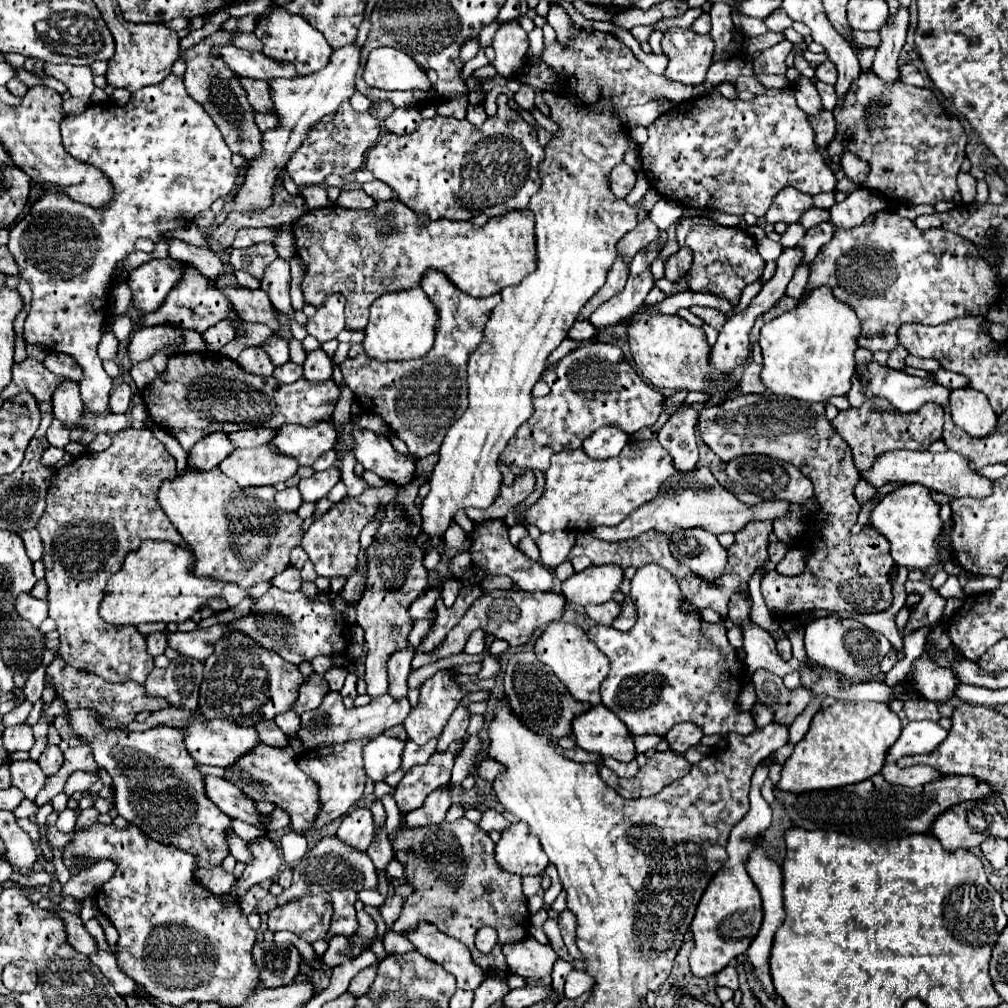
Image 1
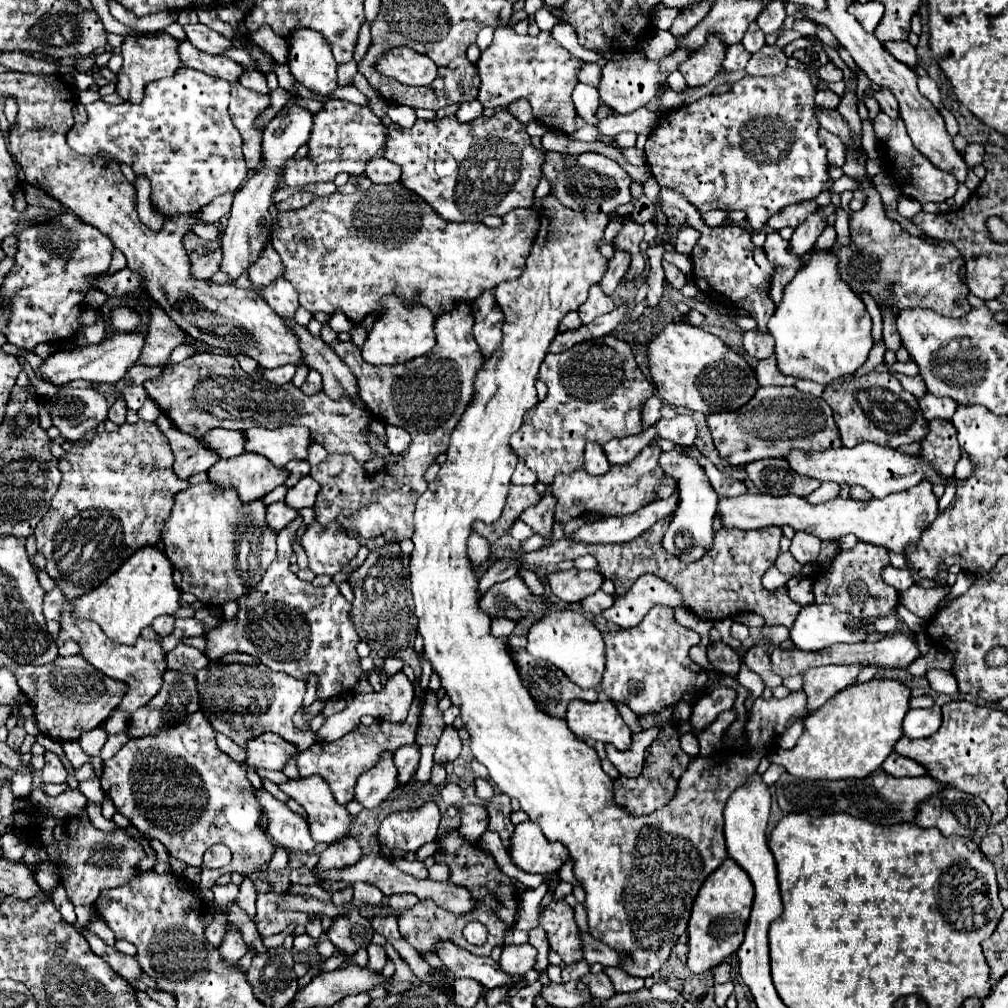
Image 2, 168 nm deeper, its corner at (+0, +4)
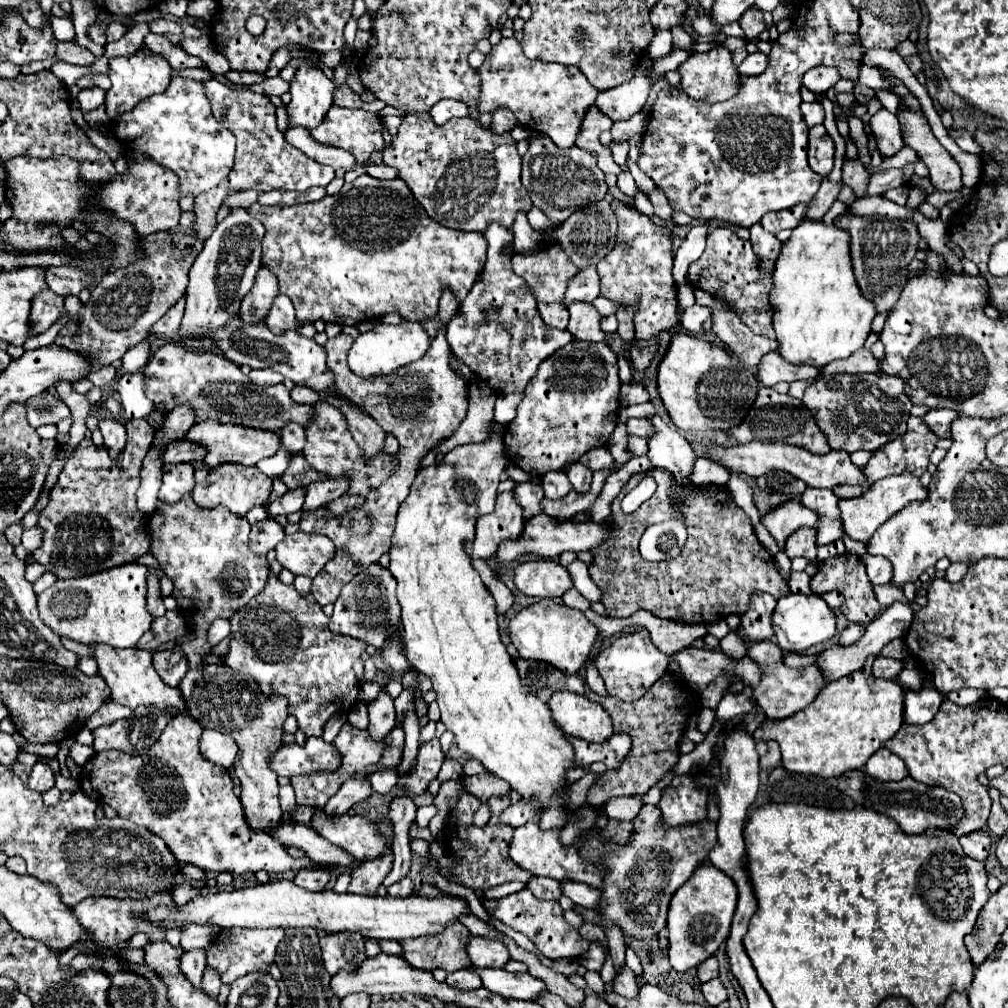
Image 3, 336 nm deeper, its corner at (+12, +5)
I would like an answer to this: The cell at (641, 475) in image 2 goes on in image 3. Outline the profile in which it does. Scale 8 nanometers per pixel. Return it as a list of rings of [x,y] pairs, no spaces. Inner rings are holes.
[[[552,471],[542,477],[544,495],[548,499],[562,499],[572,491],[572,483],[568,483],[568,477],[564,471]]]

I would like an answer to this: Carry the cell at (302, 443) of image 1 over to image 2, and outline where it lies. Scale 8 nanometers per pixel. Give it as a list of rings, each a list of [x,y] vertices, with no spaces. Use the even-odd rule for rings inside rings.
[[[248,428],[244,452],[254,452],[268,458],[282,468],[290,460],[308,458],[308,444],[312,442],[308,428]]]

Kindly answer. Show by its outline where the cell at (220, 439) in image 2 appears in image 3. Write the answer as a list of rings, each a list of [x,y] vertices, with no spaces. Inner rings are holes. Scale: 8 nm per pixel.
[[[182,439],[182,441],[170,443],[166,453],[162,455],[162,459],[164,459],[164,463],[182,463],[182,461],[200,463],[200,461],[204,461],[206,455],[208,455],[208,451],[204,447],[188,441],[188,439]]]

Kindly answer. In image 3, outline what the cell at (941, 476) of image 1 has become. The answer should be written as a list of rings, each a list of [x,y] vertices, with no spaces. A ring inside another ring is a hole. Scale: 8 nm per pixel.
[[[752,441],[752,443],[746,443],[746,445],[734,445],[734,447],[728,447],[728,449],[724,449],[724,447],[710,447],[708,449],[708,457],[712,461],[720,461],[722,465],[730,467],[736,473],[744,473],[744,475],[750,475],[750,477],[758,477],[758,475],[764,475],[768,471],[780,469],[780,471],[786,471],[786,473],[794,475],[796,479],[802,479],[810,487],[860,485],[864,491],[868,491],[872,487],[872,483],[866,481],[864,469],[852,463],[848,451],[830,451],[826,455],[814,455],[814,453],[804,451],[802,447],[794,447],[794,445]]]

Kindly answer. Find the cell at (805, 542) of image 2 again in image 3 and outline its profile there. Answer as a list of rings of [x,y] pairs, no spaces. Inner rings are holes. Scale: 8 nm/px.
[[[804,527],[804,529],[792,533],[792,535],[786,539],[784,551],[786,551],[786,555],[788,555],[790,559],[794,559],[794,557],[816,559],[816,545],[814,545],[814,539],[816,539],[816,529]]]

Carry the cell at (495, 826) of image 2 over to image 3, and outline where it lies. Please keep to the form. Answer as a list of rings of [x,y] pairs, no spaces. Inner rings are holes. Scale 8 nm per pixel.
[[[462,793],[458,797],[456,807],[452,809],[448,823],[444,827],[444,841],[446,847],[454,857],[460,859],[460,863],[452,869],[442,869],[444,877],[456,877],[458,883],[470,887],[470,889],[490,889],[508,881],[528,881],[532,875],[524,869],[520,869],[508,855],[508,843],[512,839],[512,827],[504,825],[500,821],[500,813],[510,805],[510,797],[490,797],[488,807],[490,807],[490,821],[484,827],[474,825],[474,813],[480,807],[480,799],[476,799],[470,793]]]

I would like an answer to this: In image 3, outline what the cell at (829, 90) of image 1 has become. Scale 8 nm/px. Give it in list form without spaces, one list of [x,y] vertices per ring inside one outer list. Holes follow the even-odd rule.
[[[812,101],[812,103],[802,103],[802,115],[808,127],[814,127],[818,123],[824,123],[824,107],[820,101]]]

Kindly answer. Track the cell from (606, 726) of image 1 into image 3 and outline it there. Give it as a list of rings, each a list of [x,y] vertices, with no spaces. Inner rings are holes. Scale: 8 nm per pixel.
[[[556,691],[548,701],[548,707],[552,711],[552,719],[560,723],[566,735],[594,743],[604,743],[614,735],[610,715],[600,703],[590,701],[586,695]]]

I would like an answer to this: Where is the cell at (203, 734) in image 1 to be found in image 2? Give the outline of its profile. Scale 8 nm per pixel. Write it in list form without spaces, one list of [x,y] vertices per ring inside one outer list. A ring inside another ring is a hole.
[[[266,732],[254,740],[248,742],[246,746],[248,754],[248,764],[256,768],[266,768],[266,770],[284,770],[286,762],[292,756],[298,756],[298,748],[280,736]]]

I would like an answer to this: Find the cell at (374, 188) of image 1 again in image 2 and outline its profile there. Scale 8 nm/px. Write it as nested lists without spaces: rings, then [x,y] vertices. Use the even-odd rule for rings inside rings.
[[[372,158],[366,162],[366,172],[364,172],[374,184],[394,184],[400,182],[400,166],[386,158]]]

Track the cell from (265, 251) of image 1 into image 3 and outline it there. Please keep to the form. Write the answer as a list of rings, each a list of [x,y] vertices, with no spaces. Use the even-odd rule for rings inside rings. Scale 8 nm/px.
[[[260,267],[254,279],[252,289],[244,295],[240,305],[240,315],[248,321],[262,321],[268,315],[268,307],[272,299],[278,295],[278,281],[276,275],[268,267]]]

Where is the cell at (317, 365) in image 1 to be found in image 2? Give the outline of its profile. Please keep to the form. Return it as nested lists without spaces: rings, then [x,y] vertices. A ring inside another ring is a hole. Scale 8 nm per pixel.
[[[310,370],[306,382],[304,382],[304,386],[302,386],[300,390],[302,390],[304,394],[308,394],[308,396],[312,396],[312,394],[316,394],[316,392],[322,392],[322,376],[320,376],[320,372]]]

